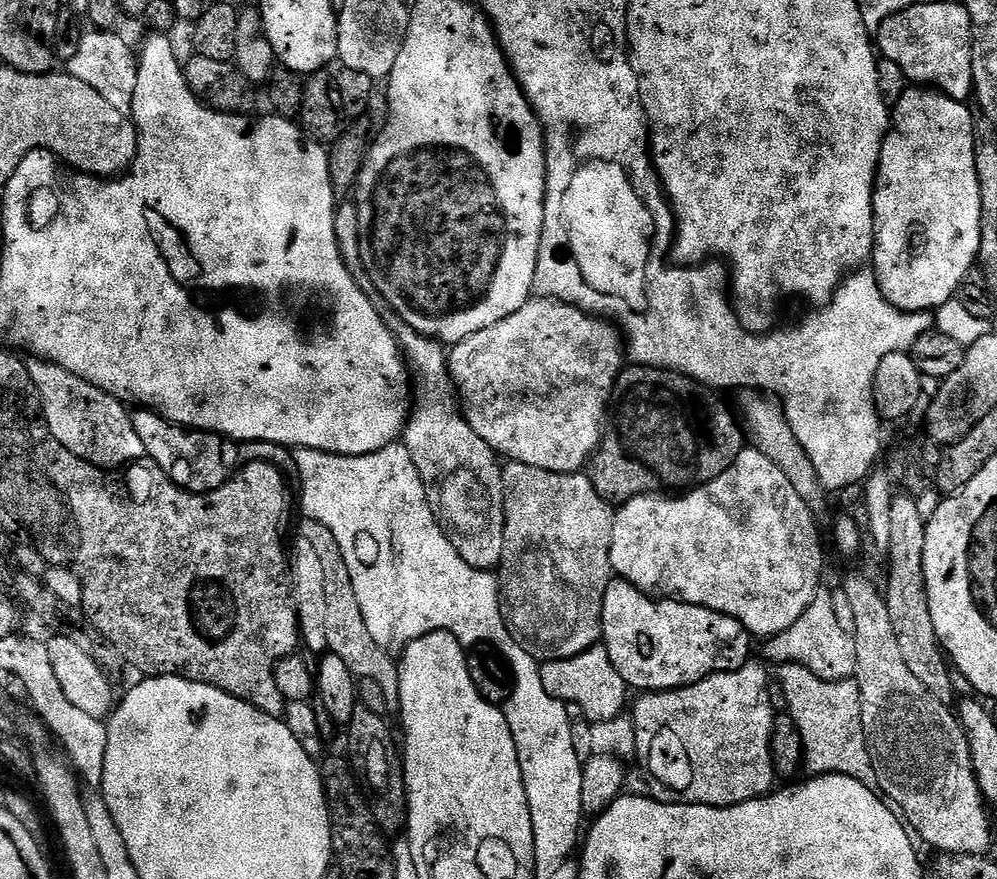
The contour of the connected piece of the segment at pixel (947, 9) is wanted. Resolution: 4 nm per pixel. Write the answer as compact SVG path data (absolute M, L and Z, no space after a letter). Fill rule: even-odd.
M960 4L914 6L883 21L878 32L878 52L890 62L898 62L916 86L931 86L945 96L971 101L976 86L974 63L974 21L971 11Z

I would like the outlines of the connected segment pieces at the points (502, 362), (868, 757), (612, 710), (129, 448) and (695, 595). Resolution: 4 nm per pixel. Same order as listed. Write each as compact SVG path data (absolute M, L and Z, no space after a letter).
M533 298L527 300L510 318L498 322L486 330L480 330L478 334L470 334L461 344L453 344L448 358L448 372L452 376L452 383L466 409L468 420L483 436L485 442L496 451L505 461L534 466L538 470L550 470L551 472L580 472L589 467L590 461L599 452L606 439L604 427L609 427L608 403L612 400L612 392L617 391L618 381L621 379L620 367L626 364L626 348L622 343L622 332L615 323L607 319L593 316L590 312L583 312L572 304L561 300L549 300L547 298Z
M797 664L779 665L780 688L784 691L784 700L788 703L787 711L800 727L804 739L804 763L807 771L813 777L817 776L849 776L855 780L871 781L874 776L874 757L872 749L868 747L868 732L864 729L864 703L860 693L859 683L851 680L823 680L818 678L806 666Z
M603 646L592 648L589 652L583 652L581 656L575 656L569 660L547 661L541 667L540 673L542 674L542 682L551 696L557 696L559 700L564 701L569 706L575 706L577 704L589 716L589 721L616 720L620 716L625 715L626 709L624 707L628 704L630 689L622 678L622 674L618 674L618 670L610 658L608 649Z
M32 358L27 366L37 397L42 401L42 415L48 421L48 431L61 448L105 470L120 470L120 467L123 469L145 459L144 440L133 413L128 413L129 409L116 397L49 360Z
M748 446L728 470L718 478L714 478L714 482L703 484L700 488L693 488L687 494L677 496L680 496L677 500L668 500L672 498L665 498L660 494L639 496L627 501L621 507L624 509L621 512L619 509L615 513L616 526L610 554L613 573L621 580L628 580L642 592L655 594L660 598L675 598L682 604L697 604L703 608L726 614L738 622L742 622L744 629L751 632L756 638L760 638L760 636L771 638L790 630L806 614L806 610L812 605L814 598L821 595L820 579L824 576L824 548L820 545L820 532L816 529L817 517L808 509L808 503L800 497L796 483L769 456L758 451L755 446Z

